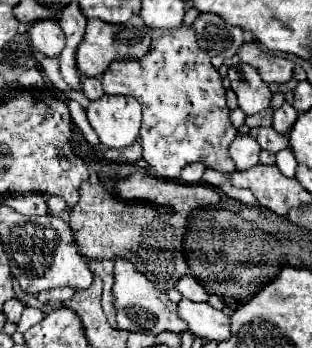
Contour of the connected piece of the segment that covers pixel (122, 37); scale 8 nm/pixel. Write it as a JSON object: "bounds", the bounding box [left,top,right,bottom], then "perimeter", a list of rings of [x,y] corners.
{"bounds":[76,17,152,77],"perimeter":[[[134,17],[120,25],[110,25],[100,19],[88,19],[86,35],[84,41],[78,45],[76,61],[84,77],[102,77],[112,61],[140,59],[144,57],[144,53],[148,53],[148,49],[152,49],[152,29],[148,29],[148,25],[144,25],[140,17]]]}

